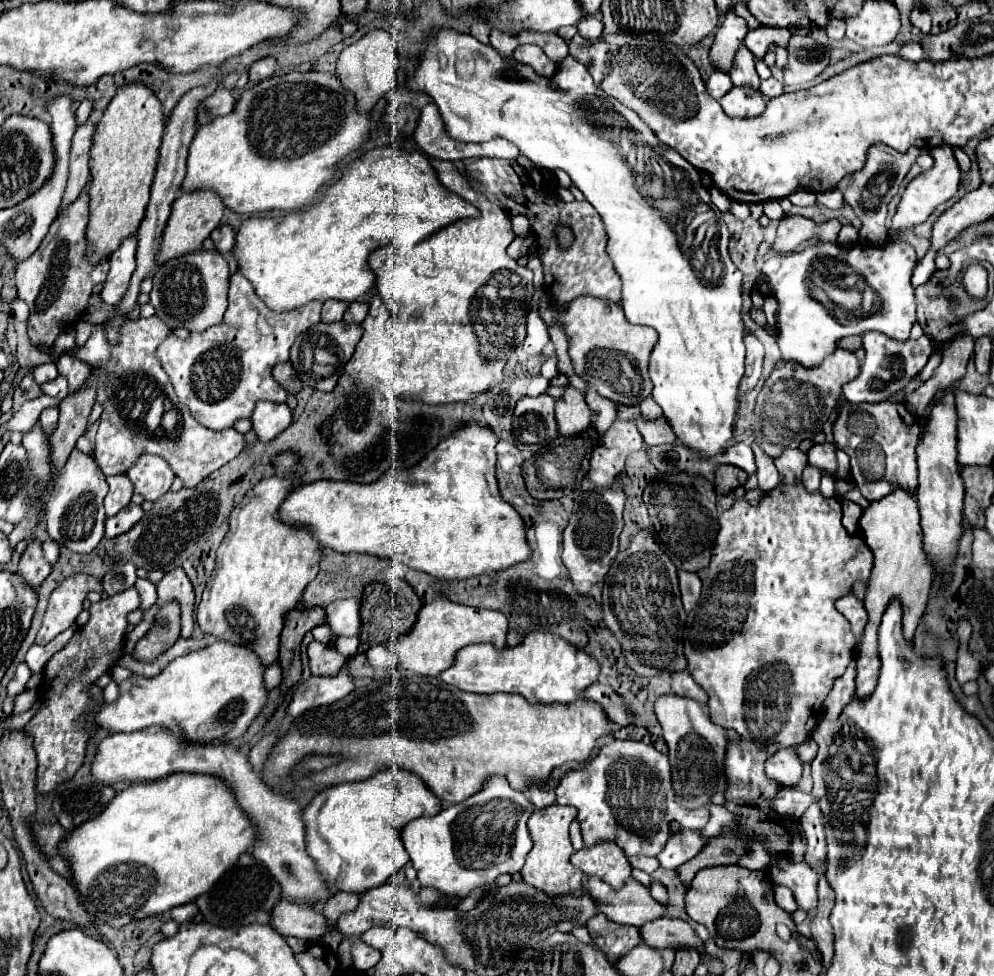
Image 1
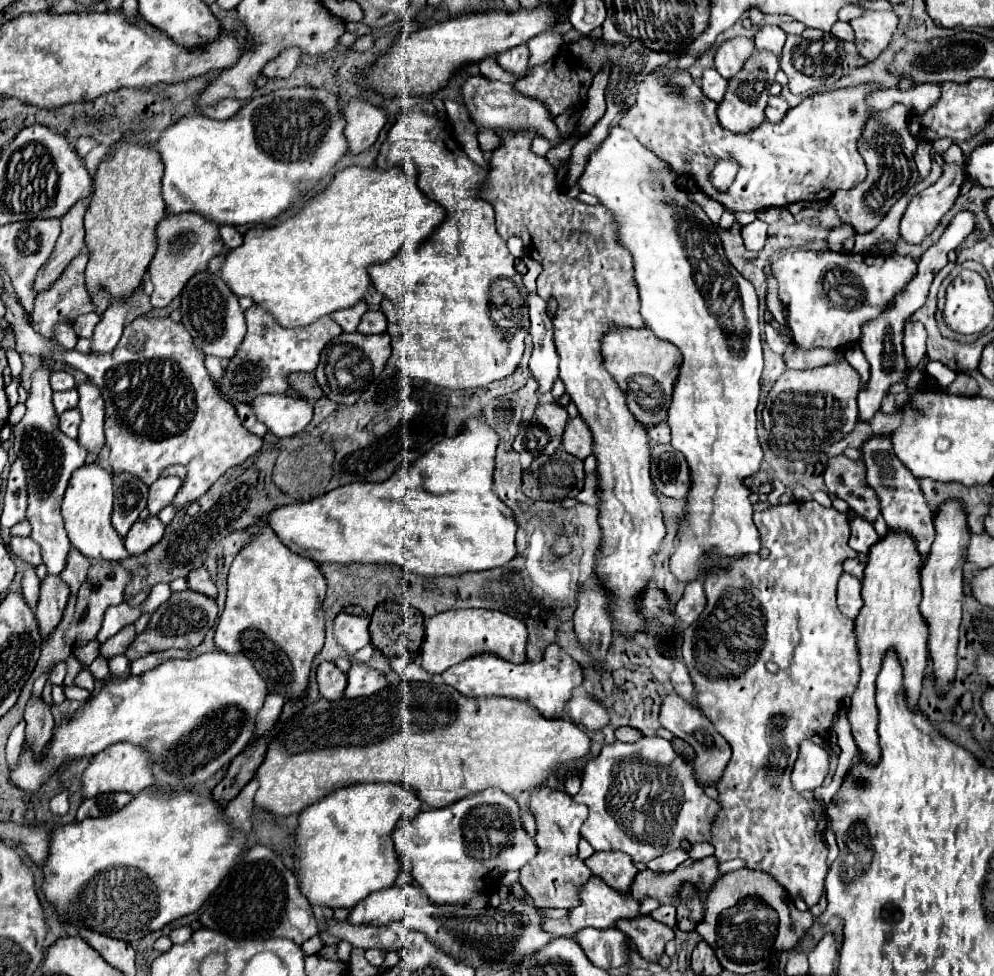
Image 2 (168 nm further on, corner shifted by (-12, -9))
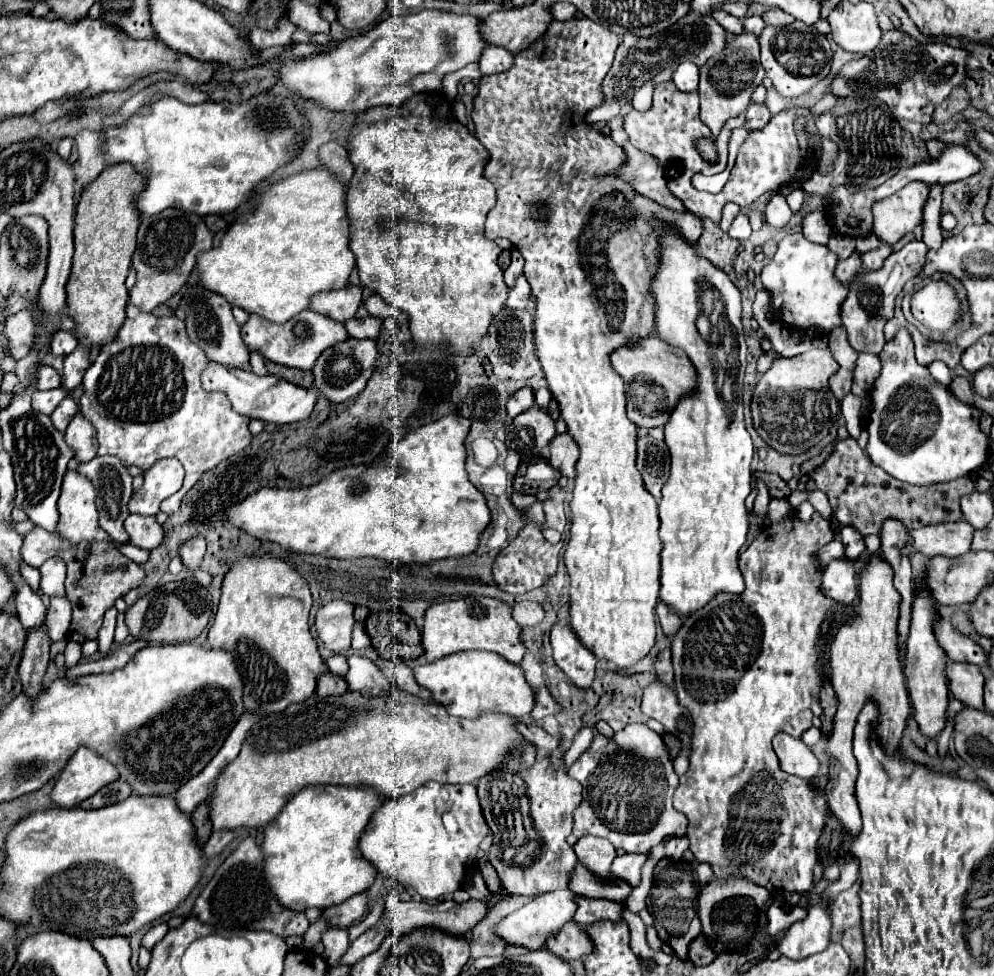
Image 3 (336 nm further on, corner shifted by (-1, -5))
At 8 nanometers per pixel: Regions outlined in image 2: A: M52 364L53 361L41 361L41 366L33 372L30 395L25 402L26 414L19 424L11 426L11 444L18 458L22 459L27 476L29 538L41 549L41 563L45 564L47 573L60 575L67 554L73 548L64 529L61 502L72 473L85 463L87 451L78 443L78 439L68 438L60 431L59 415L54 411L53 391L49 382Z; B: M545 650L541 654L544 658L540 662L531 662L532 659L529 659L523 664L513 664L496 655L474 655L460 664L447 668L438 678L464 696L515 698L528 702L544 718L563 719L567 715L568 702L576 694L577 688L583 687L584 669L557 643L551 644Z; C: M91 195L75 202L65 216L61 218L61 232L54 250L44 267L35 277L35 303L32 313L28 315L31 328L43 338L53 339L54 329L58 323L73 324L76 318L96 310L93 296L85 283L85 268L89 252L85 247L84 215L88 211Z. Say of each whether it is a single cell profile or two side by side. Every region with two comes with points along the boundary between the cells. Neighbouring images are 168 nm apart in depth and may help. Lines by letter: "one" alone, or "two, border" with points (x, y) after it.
A: one
B: one
C: two, border (85, 250), (80, 251), (48, 287), (36, 294)

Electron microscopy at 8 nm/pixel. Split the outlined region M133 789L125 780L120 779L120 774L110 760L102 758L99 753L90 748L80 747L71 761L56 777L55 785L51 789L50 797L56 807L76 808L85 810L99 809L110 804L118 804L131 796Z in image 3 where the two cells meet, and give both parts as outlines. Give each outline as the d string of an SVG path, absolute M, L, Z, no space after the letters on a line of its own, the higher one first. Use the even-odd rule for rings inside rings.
M80 747L56 777L50 797L56 807L80 807L83 800L118 779L120 774L110 760L90 748Z
M118 779L110 782L103 789L99 789L93 796L83 800L80 808L85 810L99 809L110 804L118 804L131 796L133 789L125 780Z

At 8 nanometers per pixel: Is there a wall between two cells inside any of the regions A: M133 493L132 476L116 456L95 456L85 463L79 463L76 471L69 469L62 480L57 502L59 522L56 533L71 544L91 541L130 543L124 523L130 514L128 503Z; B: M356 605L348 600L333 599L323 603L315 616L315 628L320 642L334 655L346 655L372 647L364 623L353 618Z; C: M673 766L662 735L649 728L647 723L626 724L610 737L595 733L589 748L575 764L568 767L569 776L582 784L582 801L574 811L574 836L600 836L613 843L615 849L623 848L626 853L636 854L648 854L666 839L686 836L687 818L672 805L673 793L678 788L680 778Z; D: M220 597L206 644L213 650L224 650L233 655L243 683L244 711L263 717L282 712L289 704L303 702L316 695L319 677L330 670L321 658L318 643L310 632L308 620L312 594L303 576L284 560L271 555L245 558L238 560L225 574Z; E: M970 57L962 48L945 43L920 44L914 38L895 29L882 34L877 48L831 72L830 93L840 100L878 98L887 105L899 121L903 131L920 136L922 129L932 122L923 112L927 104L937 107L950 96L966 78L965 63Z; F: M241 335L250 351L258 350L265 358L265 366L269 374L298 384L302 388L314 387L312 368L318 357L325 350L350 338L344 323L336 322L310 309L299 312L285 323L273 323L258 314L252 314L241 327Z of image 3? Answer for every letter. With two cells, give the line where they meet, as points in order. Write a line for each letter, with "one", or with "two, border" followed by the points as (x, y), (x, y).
A: two, border (76, 471), (81, 473), (97, 492), (98, 523), (110, 540)
B: two, border (356, 622), (351, 630), (352, 651)
C: one
D: one
E: one
F: two, border (265, 359), (288, 366), (311, 371)

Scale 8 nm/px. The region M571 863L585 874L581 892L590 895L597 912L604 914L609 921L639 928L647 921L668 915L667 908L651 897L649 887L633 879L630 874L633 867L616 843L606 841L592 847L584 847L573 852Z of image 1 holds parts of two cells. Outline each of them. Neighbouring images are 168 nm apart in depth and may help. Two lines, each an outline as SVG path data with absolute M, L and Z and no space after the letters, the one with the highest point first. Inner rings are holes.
M608 841L573 852L571 863L585 875L598 876L615 890L626 883L633 870L620 847Z
M585 875L581 892L586 892L590 895L599 914L604 914L609 921L621 923L621 925L632 925L639 928L641 924L647 923L647 921L668 915L667 908L651 897L649 887L645 887L639 881L633 879L632 876L621 888L615 890L611 885L598 878L598 876Z

